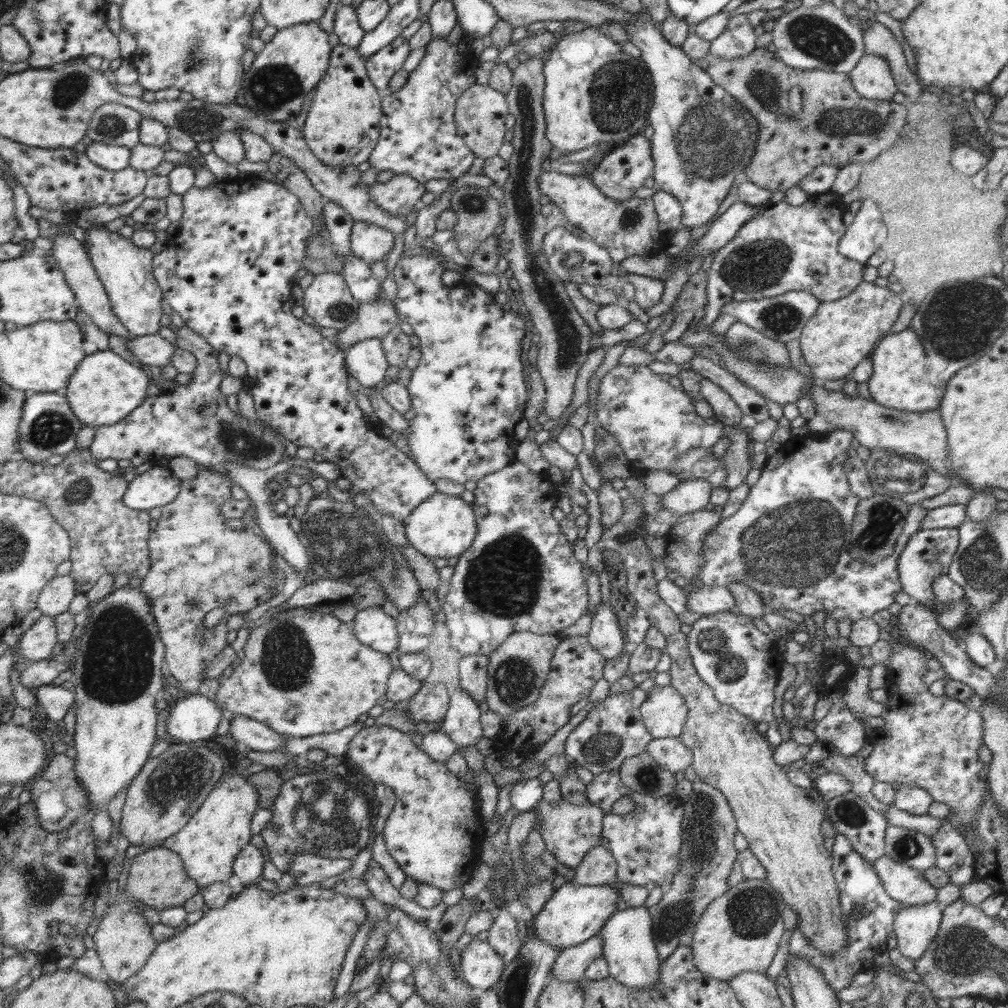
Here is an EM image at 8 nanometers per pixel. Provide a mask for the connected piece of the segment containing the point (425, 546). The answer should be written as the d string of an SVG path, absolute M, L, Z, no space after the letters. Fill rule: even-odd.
M434 493L406 517L404 525L408 542L430 560L460 556L474 542L479 531L471 504L456 495Z

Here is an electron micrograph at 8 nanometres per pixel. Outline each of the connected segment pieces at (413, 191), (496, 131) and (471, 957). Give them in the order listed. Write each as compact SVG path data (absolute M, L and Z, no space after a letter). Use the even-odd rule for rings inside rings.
M396 175L384 184L375 183L370 187L372 201L378 203L390 215L407 216L410 210L420 206L425 186L408 175Z
M473 84L458 97L454 109L453 117L458 137L462 137L462 141L466 142L466 146L476 157L486 160L497 156L504 144L504 121L508 113L509 106L504 92L494 90L488 85Z
M477 938L460 950L461 978L471 986L494 988L504 970L502 957L488 944Z

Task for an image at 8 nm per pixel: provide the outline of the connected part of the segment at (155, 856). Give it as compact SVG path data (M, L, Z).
M162 846L149 848L148 851L133 858L126 891L136 901L159 911L171 907L183 907L186 900L193 898L196 893L200 892L195 880L192 880L184 870L180 856Z

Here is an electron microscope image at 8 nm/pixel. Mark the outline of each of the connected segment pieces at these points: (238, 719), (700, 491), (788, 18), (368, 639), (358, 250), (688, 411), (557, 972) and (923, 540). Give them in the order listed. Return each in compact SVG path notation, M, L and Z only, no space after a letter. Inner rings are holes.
M244 715L233 716L229 733L237 743L244 743L251 750L260 752L280 751L287 739L266 724Z
M703 478L682 480L670 492L658 495L658 502L672 514L690 514L710 502L713 486Z
M832 2L816 8L800 6L784 13L775 20L771 35L779 59L800 70L826 70L848 75L865 55L863 30L851 24L846 14Z
M372 606L362 609L356 613L356 618L350 623L354 637L360 640L360 643L389 655L398 652L398 624L380 606Z
M356 222L352 229L352 251L369 265L382 261L382 258L392 250L394 246L394 234L389 230L368 224L368 222Z
M619 364L609 370L600 380L599 393L596 399L596 416L602 427L622 447L629 458L632 468L642 468L646 471L669 468L679 456L691 448L712 449L718 439L725 434L722 422L715 416L704 419L695 411L690 397L681 389L672 387L668 381L659 378L646 365Z
M596 935L583 944L561 950L552 965L550 976L566 983L581 979L585 976L587 966L602 957L602 949L603 940Z
M932 528L915 532L906 543L897 560L897 571L902 592L906 592L914 602L923 605L935 600L932 583L939 575L947 574L954 553L959 545L957 528Z

